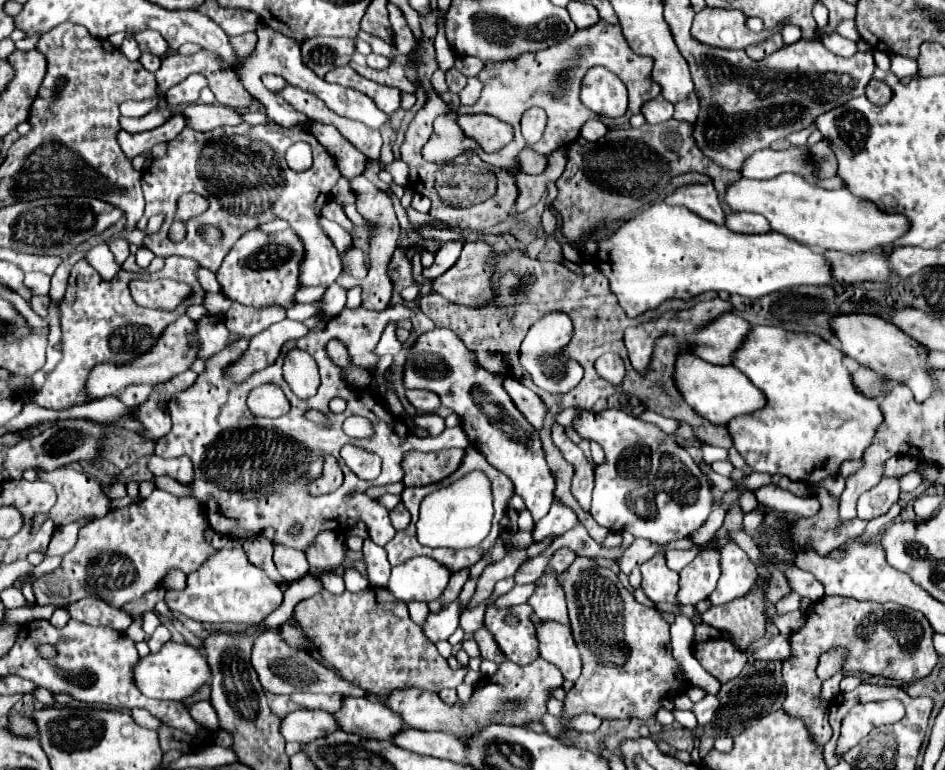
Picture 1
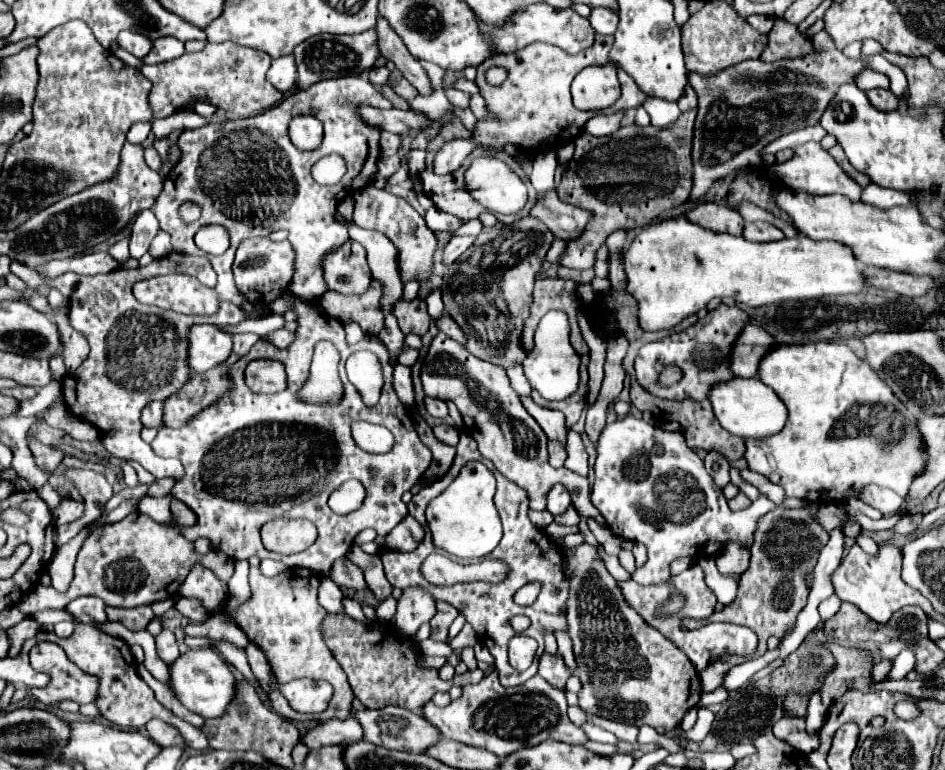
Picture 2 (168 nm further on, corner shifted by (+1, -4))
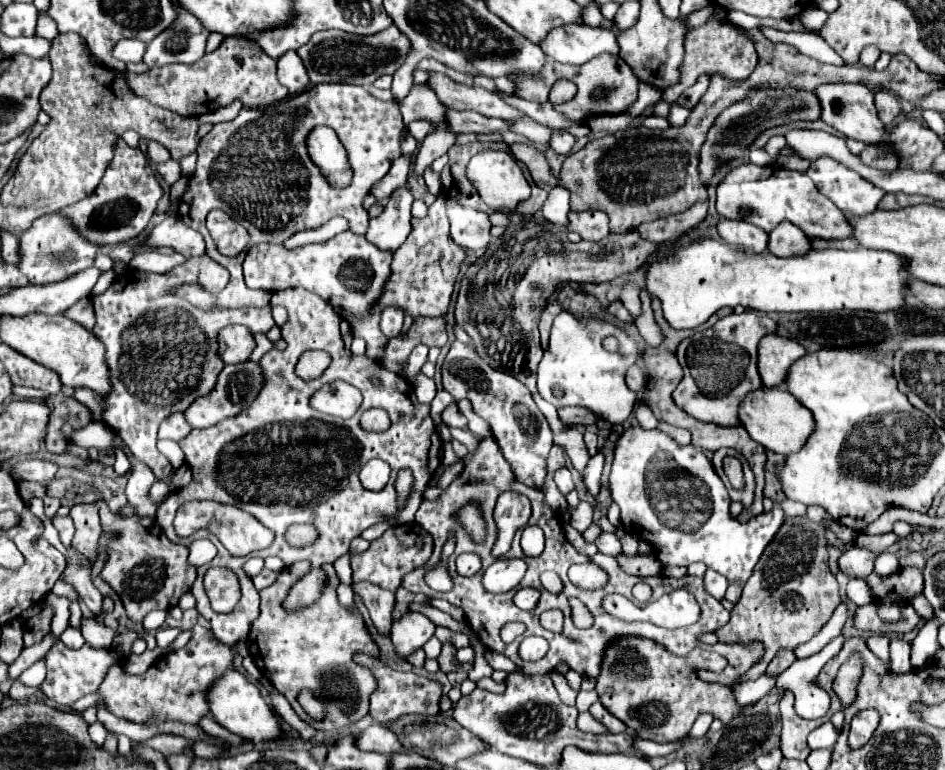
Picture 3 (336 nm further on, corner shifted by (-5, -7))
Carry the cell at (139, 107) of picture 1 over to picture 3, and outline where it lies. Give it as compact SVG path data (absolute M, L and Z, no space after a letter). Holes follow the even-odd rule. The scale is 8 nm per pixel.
M226 37L214 53L206 53L200 61L192 65L166 65L154 67L142 75L124 73L130 89L146 97L150 103L168 109L178 115L204 115L226 107L232 101L242 101L244 109L270 107L286 99L286 87L276 79L276 61L270 59L256 43L244 37Z

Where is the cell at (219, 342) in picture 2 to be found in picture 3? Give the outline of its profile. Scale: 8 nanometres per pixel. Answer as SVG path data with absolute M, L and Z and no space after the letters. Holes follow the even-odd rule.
M230 325L218 333L218 357L226 365L244 363L254 347L254 337L244 325Z

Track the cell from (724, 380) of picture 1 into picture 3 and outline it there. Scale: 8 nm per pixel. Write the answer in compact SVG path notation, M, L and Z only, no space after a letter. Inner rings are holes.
M784 385L782 387L760 387L756 391L750 391L750 395L746 395L746 399L740 403L738 417L740 417L740 425L748 431L748 435L756 443L780 455L798 451L806 443L810 431L814 429L812 413L798 399L794 399L794 395L790 395Z

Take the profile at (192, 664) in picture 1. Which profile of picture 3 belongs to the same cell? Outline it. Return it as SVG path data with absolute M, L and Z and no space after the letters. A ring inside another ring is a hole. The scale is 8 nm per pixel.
M230 669L230 671L226 671L226 675L222 679L214 681L210 685L210 691L206 691L206 703L208 703L210 713L216 723L220 723L230 733L246 737L254 743L276 739L282 731L280 719L274 715L274 711L270 709L266 699L262 697L262 693L258 691L258 687L252 681L248 681L246 675L242 675L240 671Z

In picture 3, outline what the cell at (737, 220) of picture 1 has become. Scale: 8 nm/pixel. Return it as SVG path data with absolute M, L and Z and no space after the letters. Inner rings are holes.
M780 223L774 231L770 231L768 251L778 257L788 257L796 253L806 253L810 249L808 237L798 231L792 223Z

